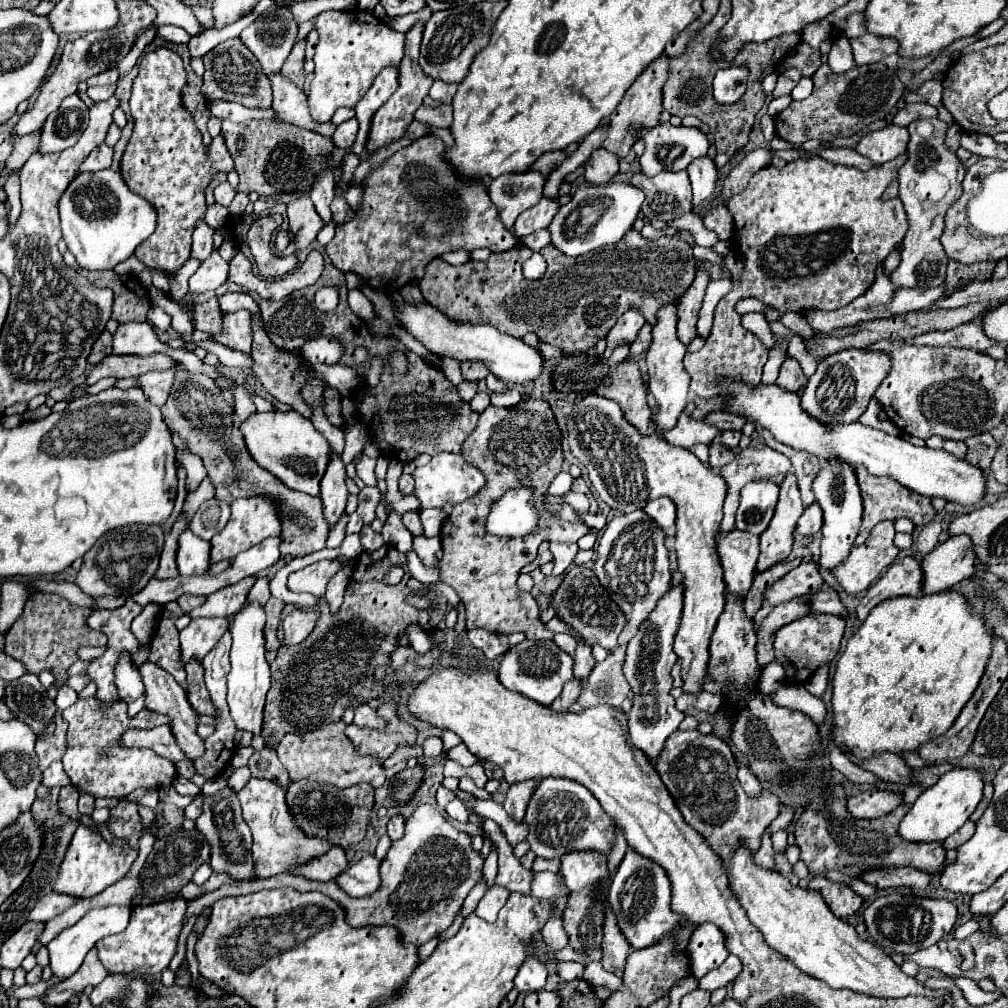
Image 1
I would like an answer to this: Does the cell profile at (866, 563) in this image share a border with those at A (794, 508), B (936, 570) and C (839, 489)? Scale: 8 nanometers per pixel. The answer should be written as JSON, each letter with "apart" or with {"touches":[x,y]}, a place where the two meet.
{"A":"apart","B":"apart","C":{"touches":[843,559]}}

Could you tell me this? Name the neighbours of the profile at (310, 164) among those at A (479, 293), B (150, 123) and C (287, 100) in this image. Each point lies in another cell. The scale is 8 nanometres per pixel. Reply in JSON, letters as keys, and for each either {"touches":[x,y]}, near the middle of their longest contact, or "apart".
{"A":"apart","B":{"touches":[228,150]},"C":{"touches":[306,128]}}

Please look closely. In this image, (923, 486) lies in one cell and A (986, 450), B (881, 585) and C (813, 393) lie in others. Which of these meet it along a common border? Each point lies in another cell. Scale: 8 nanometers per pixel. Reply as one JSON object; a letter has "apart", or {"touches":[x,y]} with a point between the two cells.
{"A":{"touches":[974,464]},"B":"apart","C":{"touches":[819,421]}}

